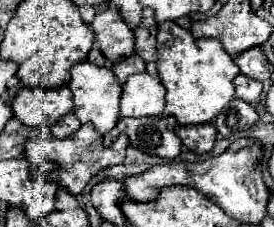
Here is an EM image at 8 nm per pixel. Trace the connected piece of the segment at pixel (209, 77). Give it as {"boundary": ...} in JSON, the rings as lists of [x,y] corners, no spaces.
{"boundary":[[[176,22],[158,24],[158,76],[166,86],[166,108],[162,116],[174,116],[178,124],[206,124],[218,116],[228,102],[234,98],[232,80],[240,74],[232,56],[222,50],[222,44],[216,38],[194,38],[190,30],[178,26]]]}

